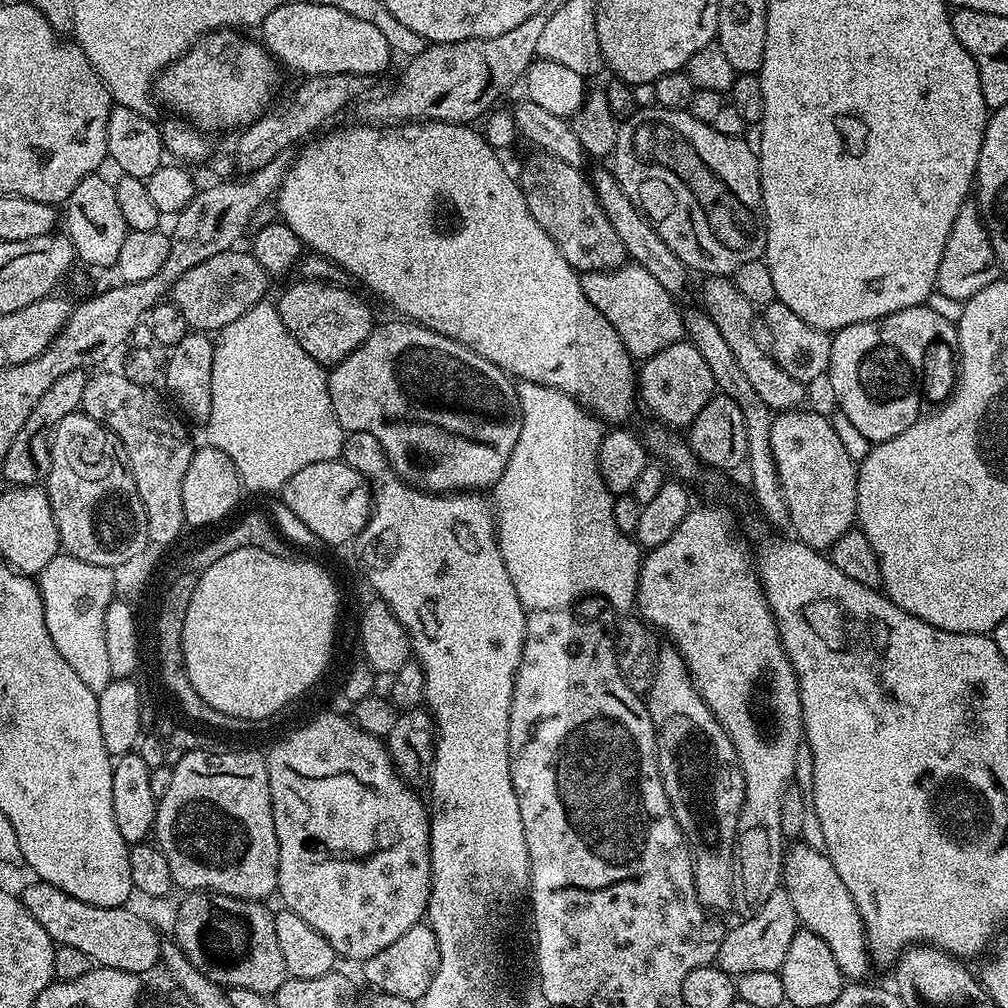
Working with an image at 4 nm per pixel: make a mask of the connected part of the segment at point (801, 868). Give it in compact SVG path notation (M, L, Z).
M796 842L784 854L784 870L782 873L783 891L790 894L790 902L794 902L796 919L807 931L818 934L830 950L834 950L834 962L838 962L840 973L852 982L865 979L870 965L868 939L864 933L862 914L858 914L858 906L846 890L846 882L842 882L838 870L834 870L834 862L827 851L816 852L809 844Z

